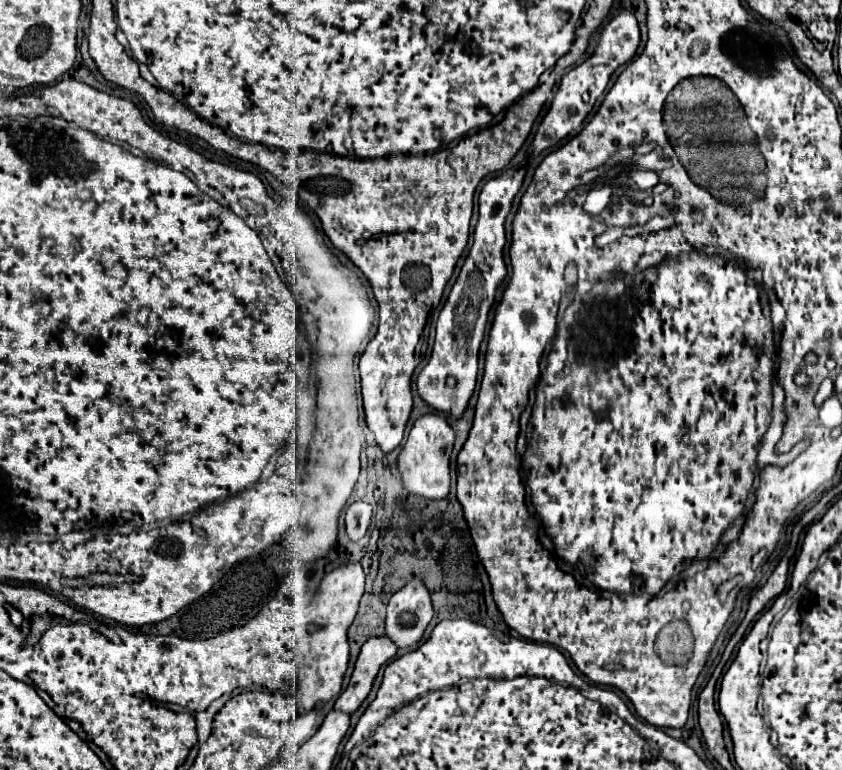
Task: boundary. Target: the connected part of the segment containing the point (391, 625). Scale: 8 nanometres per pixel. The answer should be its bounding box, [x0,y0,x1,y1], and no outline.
[385,578,433,646]

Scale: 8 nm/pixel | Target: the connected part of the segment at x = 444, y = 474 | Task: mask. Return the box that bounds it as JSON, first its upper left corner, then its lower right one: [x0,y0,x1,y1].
[399,414,455,500]

